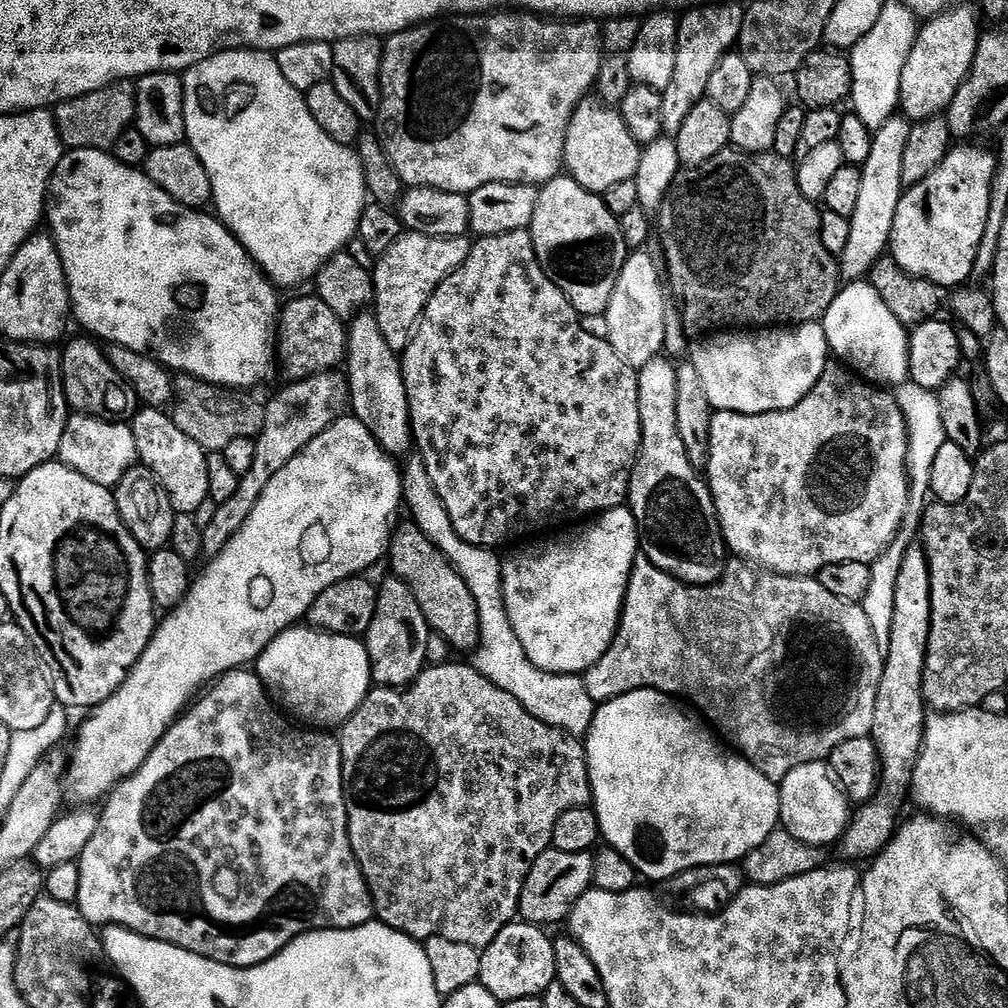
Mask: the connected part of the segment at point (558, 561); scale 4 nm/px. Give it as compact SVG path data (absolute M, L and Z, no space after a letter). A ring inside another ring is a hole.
M628 506L611 508L608 512L597 515L589 524L592 525L582 529L577 536L572 536L569 540L552 540L549 544L540 544L537 548L528 548L525 552L510 557L505 564L502 564L503 611L512 621L512 628L516 631L516 636L522 642L528 657L532 659L536 667L544 672L587 674L596 663L604 659L606 653L613 651L618 640L618 633L622 628L624 599L628 596L628 584L631 582L632 573L638 564L636 555L639 557L642 552L642 529L635 514L632 513L631 507Z

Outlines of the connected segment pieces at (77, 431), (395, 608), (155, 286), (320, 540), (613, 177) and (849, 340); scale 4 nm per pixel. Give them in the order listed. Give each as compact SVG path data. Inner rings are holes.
M87 414L69 415L58 460L103 488L115 489L124 475L133 471L138 460L131 423Z
M396 578L379 589L376 617L366 629L366 643L372 655L372 670L377 685L403 690L420 677L429 663L430 644L424 641L424 624L428 620L420 620L424 611L419 602L412 603L415 597L415 592Z
M73 148L71 151L65 155L59 169L58 169L58 184L60 180L60 197L56 201L49 203L46 208L46 224L48 224L52 229L50 229L50 235L53 240L56 241L56 249L58 254L62 258L62 266L64 267L64 273L68 279L68 293L72 299L72 311L71 315L85 328L85 333L91 334L97 341L105 342L104 340L109 340L107 343L109 345L115 346L117 348L129 348L135 352L143 352L144 355L152 357L153 360L157 360L158 363L164 365L165 368L169 370L175 370L180 374L187 374L189 377L195 378L197 380L203 380L205 384L214 384L225 390L252 390L255 384L260 384L268 375L272 372L272 359L275 361L278 356L278 321L282 316L282 304L280 308L280 300L276 295L278 295L277 289L274 287L271 280L264 275L261 269L256 267L256 262L253 260L250 253L247 252L238 242L238 238L232 231L226 227L224 224L220 223L219 219L215 215L209 214L209 216L204 216L208 214L201 214L196 210L185 210L177 200L170 198L170 194L166 194L166 190L162 190L158 185L149 180L147 175L143 171L137 170L135 167L129 166L127 164L121 164L119 160L116 159L115 155L109 154L107 151L101 150L99 148Z
M354 414L341 416L322 435L311 440L308 447L301 450L294 458L290 458L290 462L286 462L286 466L282 466L282 470L278 470L278 474L275 474L274 478L271 479L270 484L266 486L266 490L262 491L257 505L254 506L253 513L246 520L246 524L230 538L228 544L217 556L211 557L209 564L212 565L200 577L198 575L195 577L194 583L191 585L191 591L185 599L159 621L155 636L149 642L143 658L133 668L128 681L105 704L101 704L99 708L95 709L89 715L92 717L81 726L80 737L76 740L76 753L72 756L72 768L70 764L66 772L66 780L88 780L88 784L80 784L80 792L88 792L88 796L95 796L99 801L105 793L115 789L120 781L136 775L148 763L156 745L164 739L168 729L177 723L181 713L193 703L192 695L207 680L213 679L212 681L215 681L227 672L247 669L249 666L255 665L256 661L260 659L260 655L267 650L270 642L279 632L284 632L297 622L303 621L300 619L311 610L312 603L319 596L321 599L334 585L367 573L367 568L374 567L383 556L385 559L389 555L392 537L398 528L396 519L400 516L400 504L402 508L406 500L406 480L402 475L402 468L400 472L399 466L395 463L399 464L389 453L384 451L383 446L374 438L372 431ZM248 580L268 580L268 608L264 608L264 604L260 604L260 600L256 600L256 592L264 592L264 588L260 588L260 584L248 584Z
M584 99L572 115L576 124L571 121L568 123L572 130L572 140L564 143L564 160L572 160L572 169L567 171L567 175L580 183L586 191L608 194L620 184L636 179L642 148L628 128L620 128L623 116L616 120L619 114L615 107L605 104L601 99L596 102ZM580 140L584 140L584 144L580 144Z
M852 282L848 285L838 292L836 300L822 317L829 349L835 355L837 352L849 364L847 367L853 373L859 374L867 383L873 386L909 383L912 367L909 329L891 313L890 307L883 301L882 295L872 284L869 282Z

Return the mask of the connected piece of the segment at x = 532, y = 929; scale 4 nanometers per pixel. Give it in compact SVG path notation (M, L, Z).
M513 922L511 924L507 924L505 928L500 931L498 934L498 938L494 938L494 942L489 944L486 951L482 954L483 958L483 970L480 972L481 983L483 983L489 991L498 999L502 1004L507 1002L512 1002L516 999L526 999L530 997L543 997L543 992L547 990L548 987L551 986L552 983L556 984L558 980L558 966L556 970L556 944L551 940L550 937L547 936L545 929L541 927L541 925L533 922L525 922L526 924L520 924L521 922Z

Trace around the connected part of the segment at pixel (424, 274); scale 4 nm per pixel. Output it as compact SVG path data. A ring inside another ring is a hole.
M408 232L394 242L388 253L379 257L377 264L380 265L374 268L374 315L388 347L397 354L403 353L411 344L430 298L456 273L456 269L464 265L469 251L469 241L464 238L443 240Z

